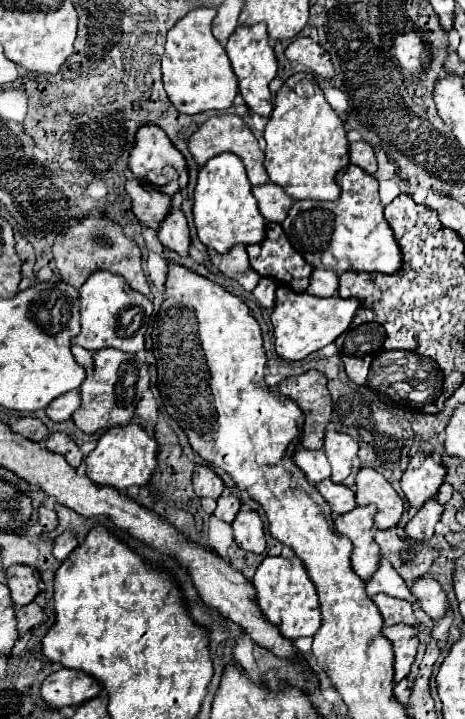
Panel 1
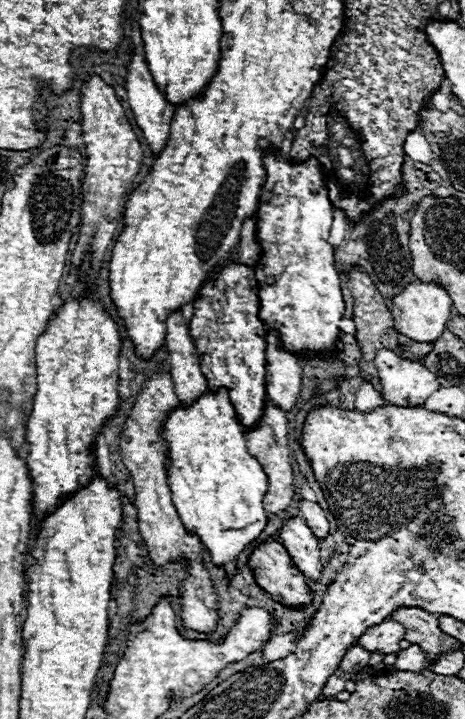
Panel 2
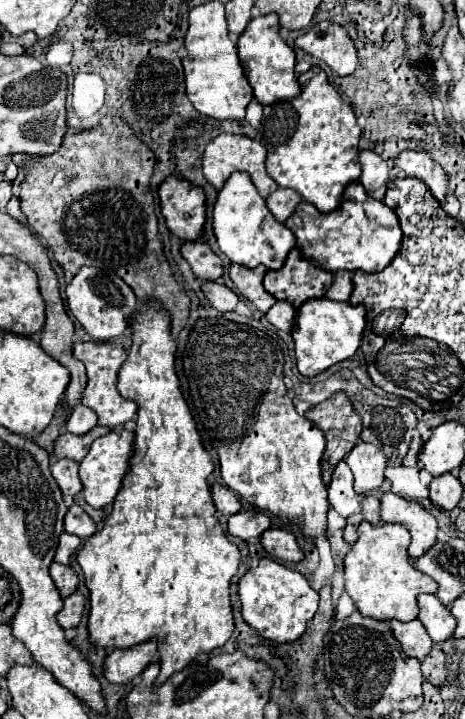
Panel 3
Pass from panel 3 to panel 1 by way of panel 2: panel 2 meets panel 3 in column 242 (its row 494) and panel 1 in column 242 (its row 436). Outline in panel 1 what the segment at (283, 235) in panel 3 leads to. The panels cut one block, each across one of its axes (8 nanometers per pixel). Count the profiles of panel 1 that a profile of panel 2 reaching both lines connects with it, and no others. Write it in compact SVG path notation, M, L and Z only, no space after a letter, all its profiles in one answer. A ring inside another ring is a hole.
M218 154L208 160L204 168L200 168L194 190L194 224L200 242L220 254L230 252L236 244L248 246L264 240L266 220L258 212L256 198L252 196L252 184L236 154Z

